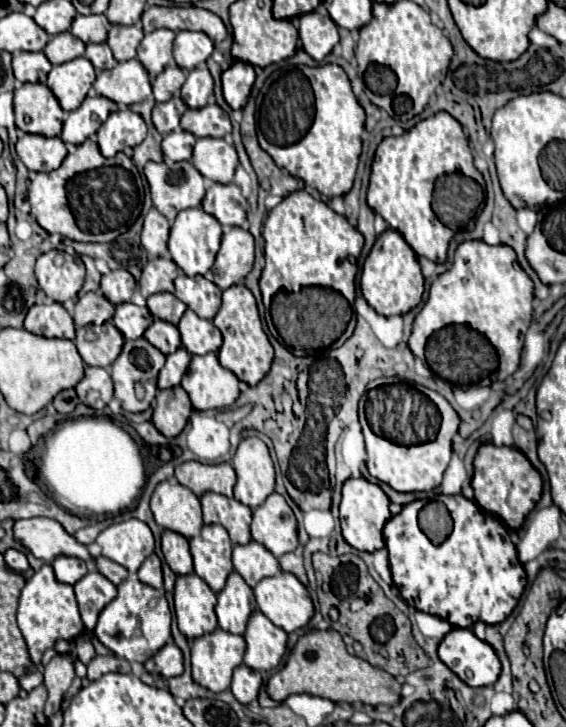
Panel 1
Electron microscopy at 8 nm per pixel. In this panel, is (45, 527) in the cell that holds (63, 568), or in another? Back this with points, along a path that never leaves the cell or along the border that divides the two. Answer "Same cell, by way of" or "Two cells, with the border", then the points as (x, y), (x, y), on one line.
Two cells, with the border (51, 563), (58, 556), (63, 555), (73, 556), (74, 558), (85, 560), (87, 563)

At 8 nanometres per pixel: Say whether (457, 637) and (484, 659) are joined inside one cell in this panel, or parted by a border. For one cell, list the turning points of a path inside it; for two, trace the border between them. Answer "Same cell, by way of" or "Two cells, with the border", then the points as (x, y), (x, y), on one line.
Same cell, by way of (470, 650), (478, 665)

